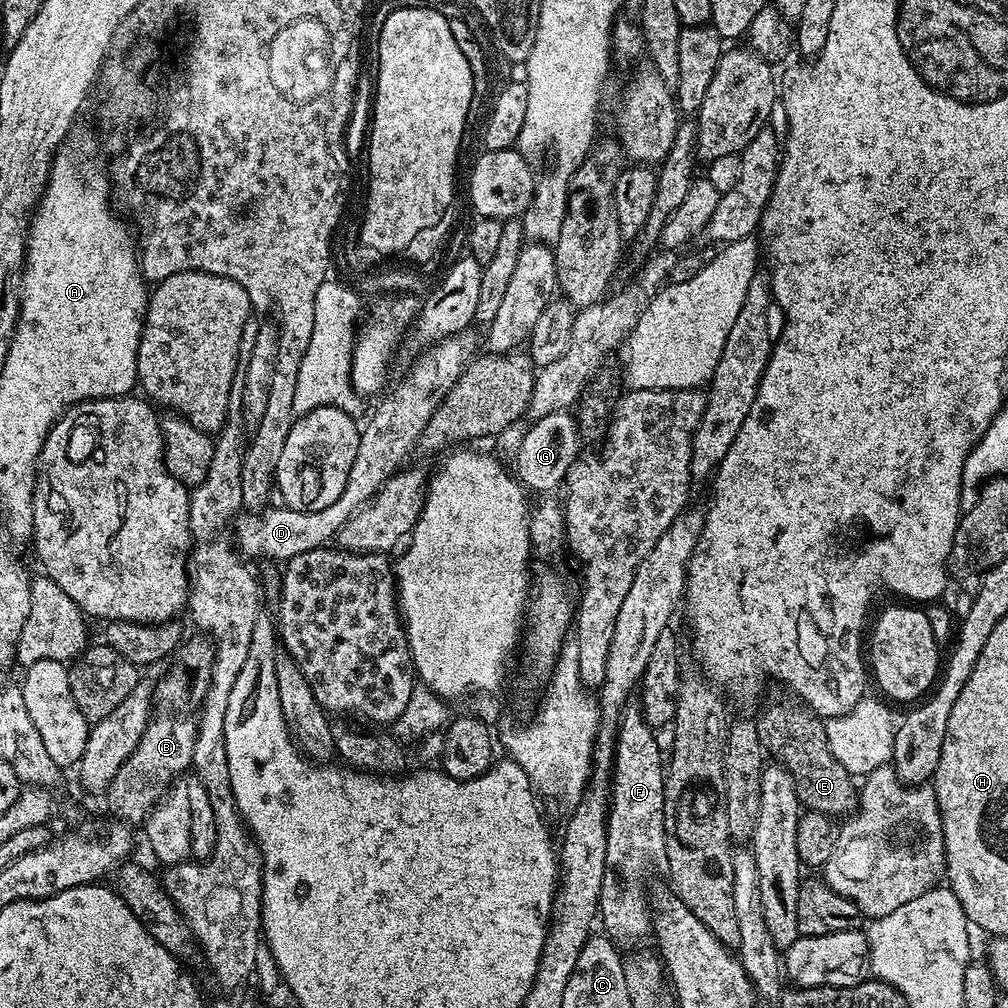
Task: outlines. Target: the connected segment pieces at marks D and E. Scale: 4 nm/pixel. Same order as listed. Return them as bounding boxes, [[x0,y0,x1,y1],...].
[[234,334,470,562],[755,699,858,818]]

